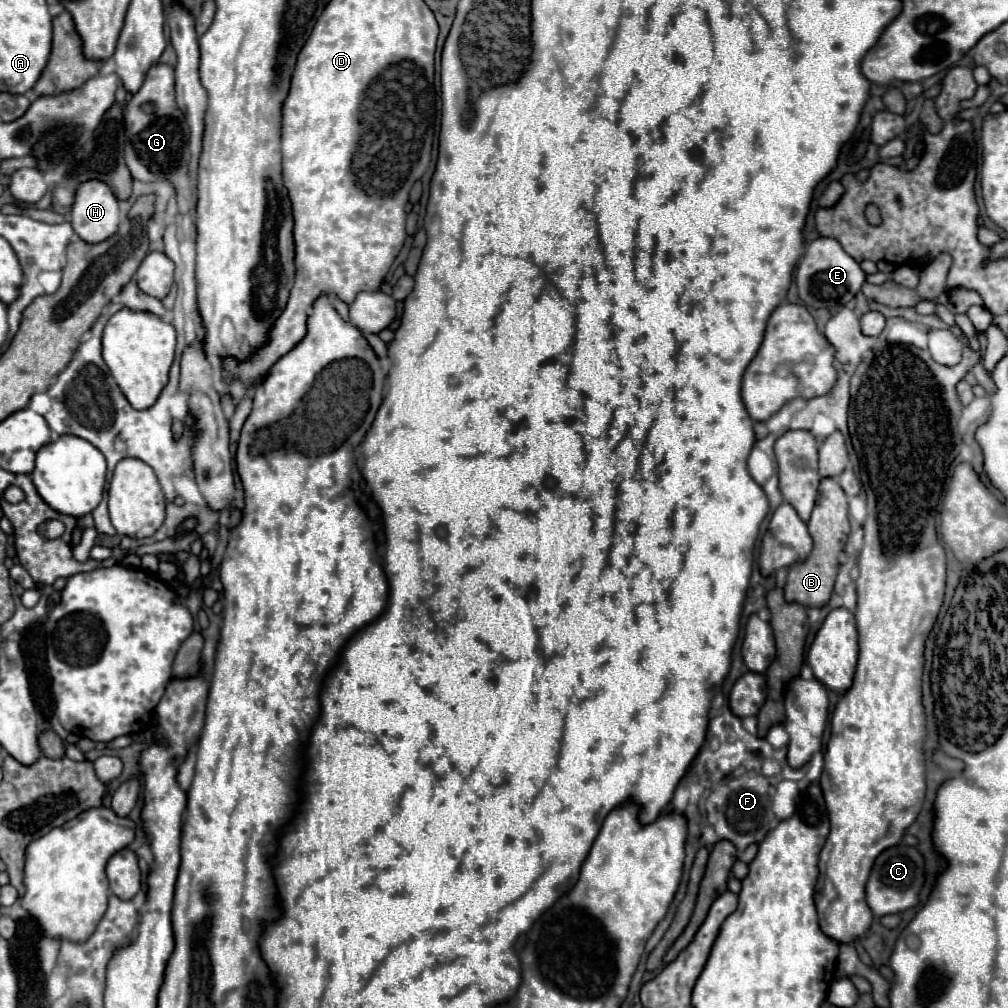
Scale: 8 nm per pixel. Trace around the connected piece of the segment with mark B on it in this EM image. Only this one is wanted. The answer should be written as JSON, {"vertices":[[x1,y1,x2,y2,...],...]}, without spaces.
{"vertices":[[824,478,820,482,818,500,816,500,816,508,812,512,812,518,808,522,808,530,814,540,814,550,804,562,794,564,788,570,788,582,784,588,784,596,788,602,798,602,808,608,822,608,830,600,834,580,838,574,838,552,842,552,846,538,848,538,848,532,850,532,848,498,834,478]]}

